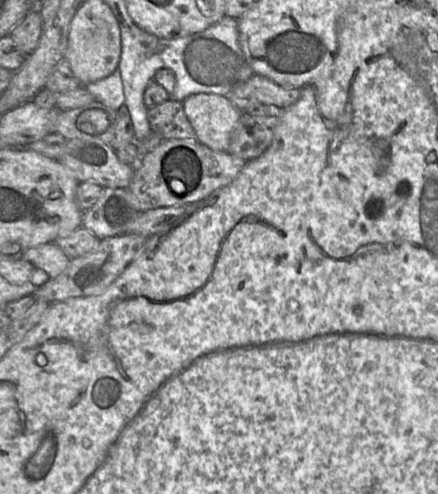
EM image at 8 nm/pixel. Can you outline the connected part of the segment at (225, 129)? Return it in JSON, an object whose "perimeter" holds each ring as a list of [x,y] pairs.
{"perimeter":[[[198,93],[182,102],[198,141],[214,151],[227,151],[243,111],[224,95]]]}

